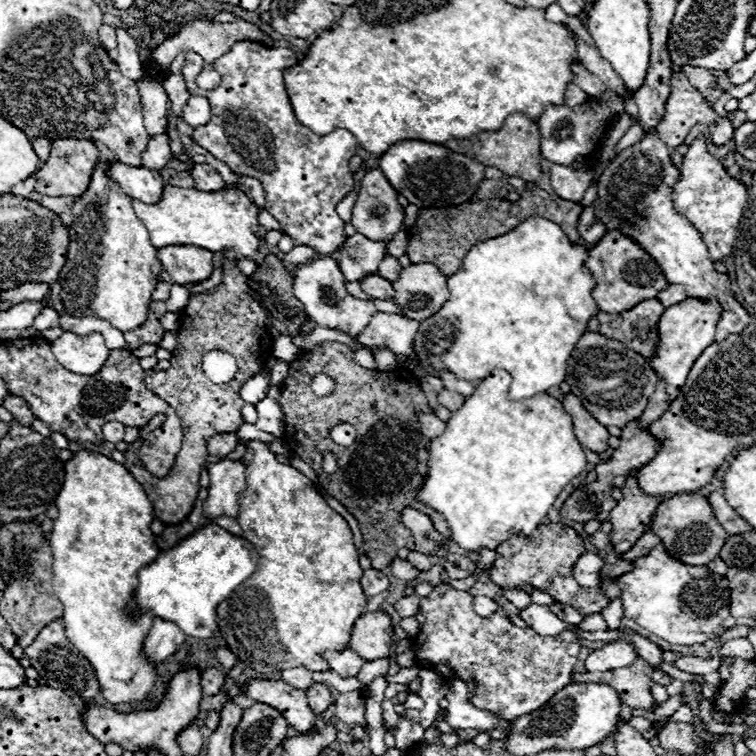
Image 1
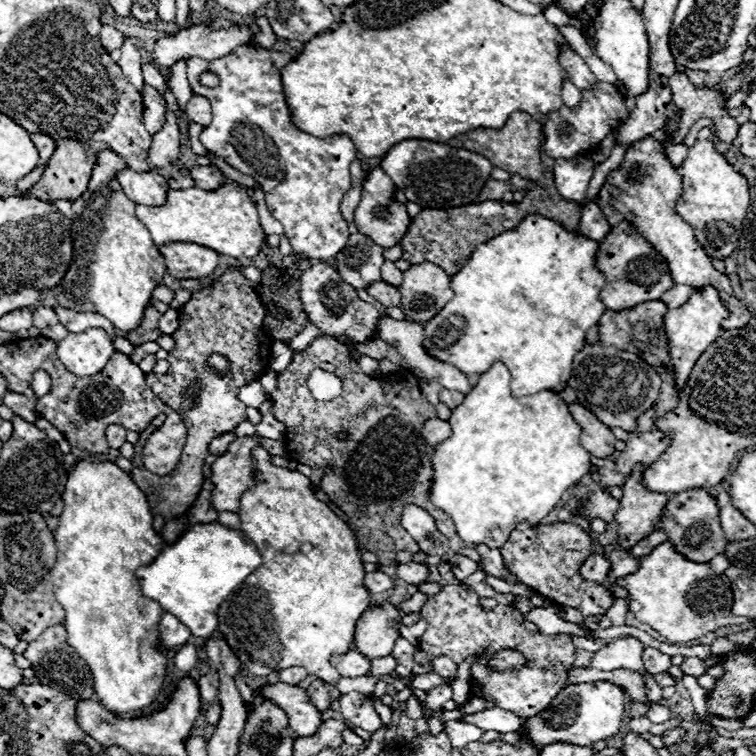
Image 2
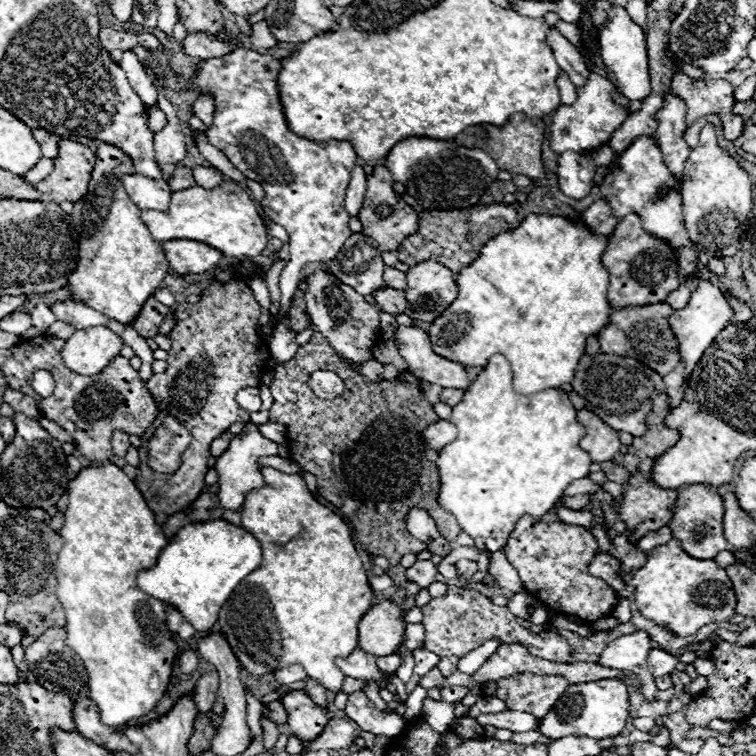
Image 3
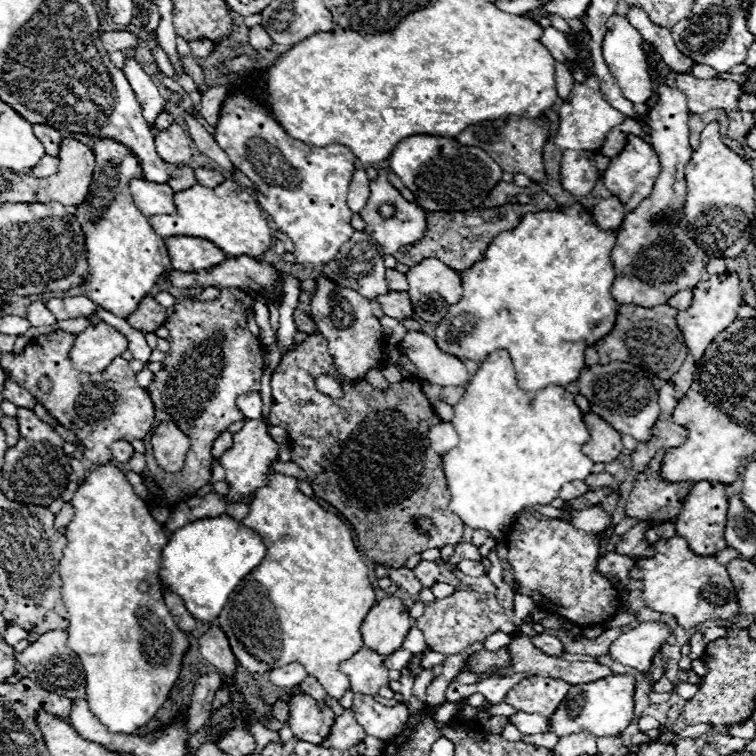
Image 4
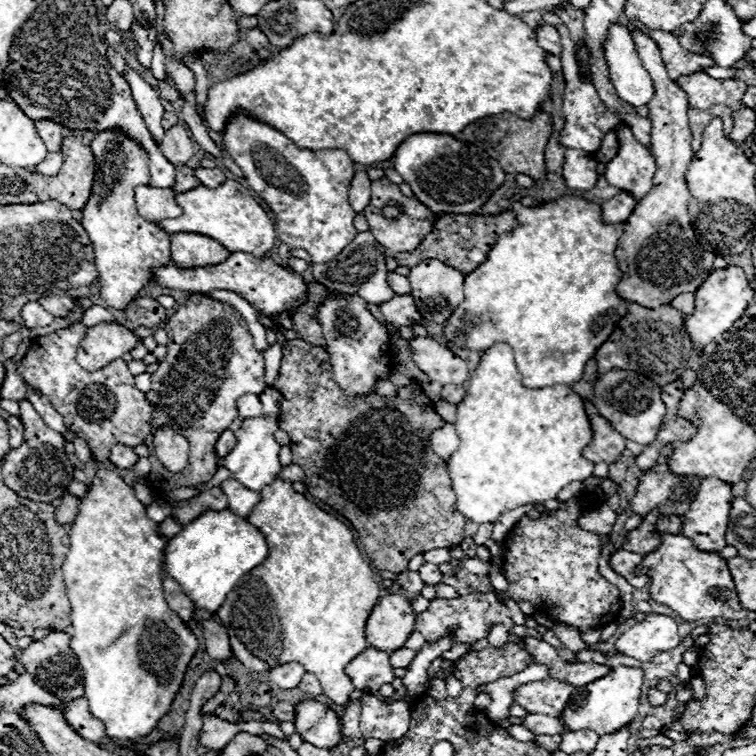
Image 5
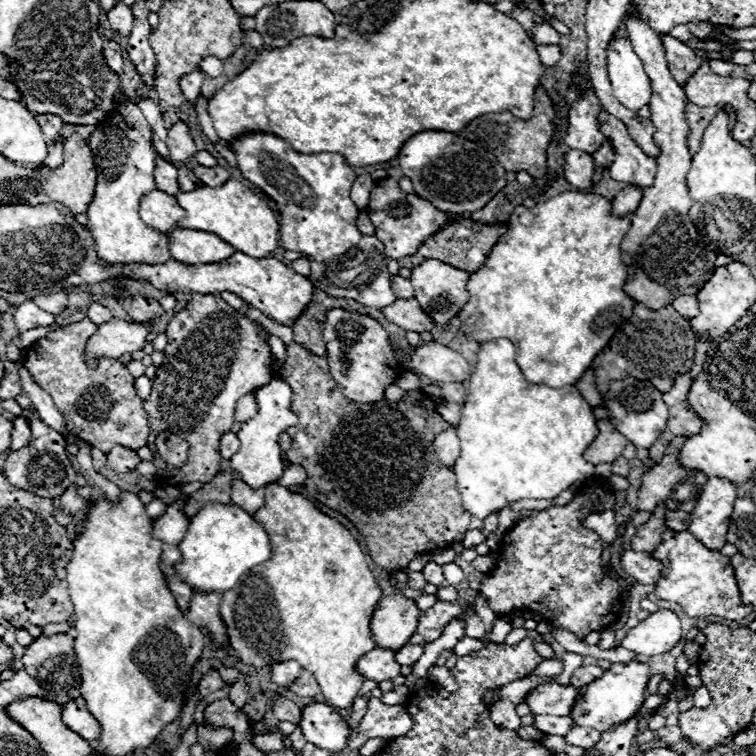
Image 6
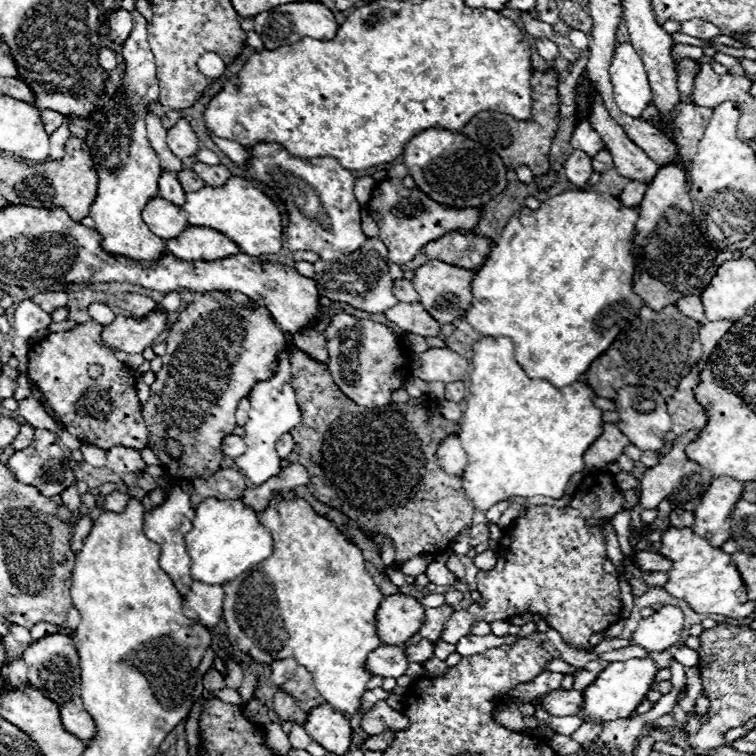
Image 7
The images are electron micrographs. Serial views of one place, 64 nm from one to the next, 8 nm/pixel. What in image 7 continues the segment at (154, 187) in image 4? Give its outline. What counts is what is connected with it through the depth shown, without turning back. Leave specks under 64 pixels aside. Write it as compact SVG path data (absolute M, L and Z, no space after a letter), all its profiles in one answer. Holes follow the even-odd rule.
M160 196L148 202L148 206L142 212L142 220L156 236L164 240L176 238L188 228L188 214Z

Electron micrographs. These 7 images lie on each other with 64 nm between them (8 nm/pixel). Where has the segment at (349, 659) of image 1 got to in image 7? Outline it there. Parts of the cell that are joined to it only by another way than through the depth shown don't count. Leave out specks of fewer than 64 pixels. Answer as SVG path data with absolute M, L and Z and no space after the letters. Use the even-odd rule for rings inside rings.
M382 644L376 648L376 652L368 654L366 666L372 672L372 676L382 676L382 678L398 678L406 672L408 668L408 658L404 656L404 648L396 648L392 644Z

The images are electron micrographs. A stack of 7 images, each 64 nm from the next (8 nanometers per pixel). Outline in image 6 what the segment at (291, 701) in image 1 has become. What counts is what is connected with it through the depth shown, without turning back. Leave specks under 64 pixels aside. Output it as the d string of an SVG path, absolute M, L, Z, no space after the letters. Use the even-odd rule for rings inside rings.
M320 702L308 704L304 708L298 726L302 728L308 742L330 752L342 752L350 736L346 720L332 706Z

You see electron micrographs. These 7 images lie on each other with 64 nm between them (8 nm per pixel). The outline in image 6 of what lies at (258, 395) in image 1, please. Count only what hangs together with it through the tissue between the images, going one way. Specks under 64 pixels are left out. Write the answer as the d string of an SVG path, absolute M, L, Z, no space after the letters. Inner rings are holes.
M254 394L242 396L238 400L238 404L236 404L236 420L238 422L246 422L254 414L256 414L256 398L254 398Z

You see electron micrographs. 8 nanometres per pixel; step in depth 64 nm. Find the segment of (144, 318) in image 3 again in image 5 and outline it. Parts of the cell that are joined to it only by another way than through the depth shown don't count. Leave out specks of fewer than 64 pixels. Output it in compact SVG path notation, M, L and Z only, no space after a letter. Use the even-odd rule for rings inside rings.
M140 296L134 300L134 304L128 304L128 320L136 326L158 326L160 322L166 320L166 310L150 296Z

